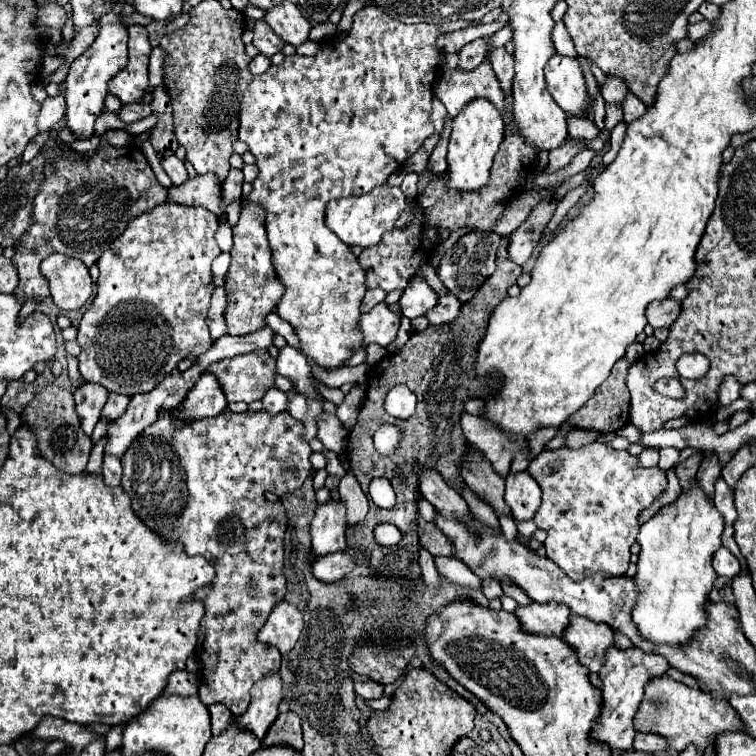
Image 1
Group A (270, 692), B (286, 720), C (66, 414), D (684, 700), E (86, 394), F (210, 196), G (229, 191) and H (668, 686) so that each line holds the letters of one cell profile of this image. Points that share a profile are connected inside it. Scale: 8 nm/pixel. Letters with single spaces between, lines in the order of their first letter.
A
B
C
D H
E
F
G

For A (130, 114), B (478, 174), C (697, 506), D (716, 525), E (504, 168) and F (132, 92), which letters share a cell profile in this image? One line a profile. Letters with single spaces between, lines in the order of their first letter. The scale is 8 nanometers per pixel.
A
B
C D
E
F

